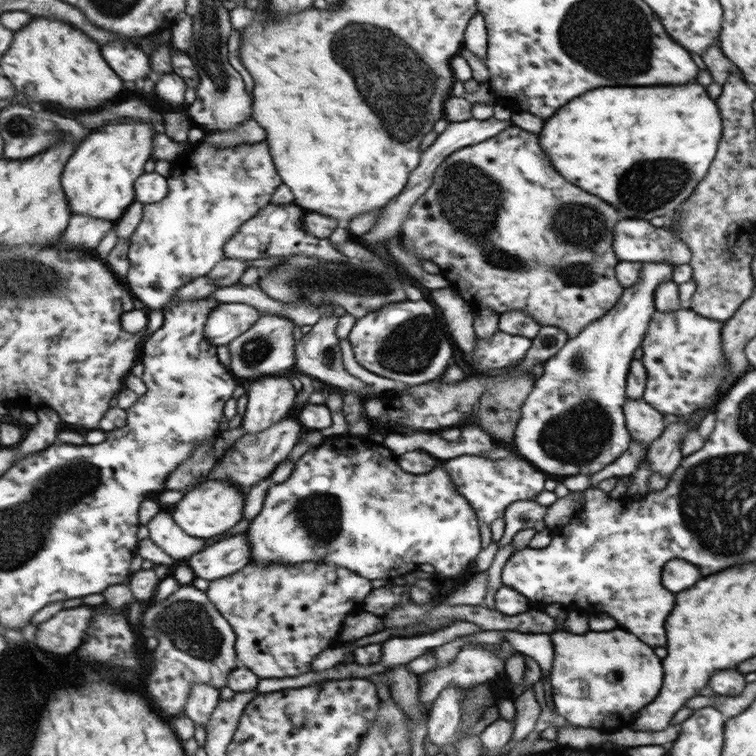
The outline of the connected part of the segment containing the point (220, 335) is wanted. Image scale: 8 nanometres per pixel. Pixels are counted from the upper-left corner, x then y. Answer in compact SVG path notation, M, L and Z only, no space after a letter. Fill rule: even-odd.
M220 303L207 324L207 338L218 346L226 346L246 334L262 315L255 306L244 303Z

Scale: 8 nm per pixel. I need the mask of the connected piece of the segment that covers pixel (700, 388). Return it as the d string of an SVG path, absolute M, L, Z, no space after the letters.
M682 307L670 313L656 312L641 345L643 350L641 361L647 372L643 399L650 406L663 415L676 414L682 418L697 412L700 407L710 403L714 397L718 396L720 389L729 388L736 382L736 380L728 378L730 364L722 352L722 327L724 324L720 320L704 318L693 310Z

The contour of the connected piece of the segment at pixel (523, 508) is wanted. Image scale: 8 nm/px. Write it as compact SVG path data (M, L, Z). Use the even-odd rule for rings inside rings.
M520 500L513 502L504 512L505 530L498 541L498 550L513 541L514 536L526 528L534 528L536 521L543 521L547 507L535 501Z

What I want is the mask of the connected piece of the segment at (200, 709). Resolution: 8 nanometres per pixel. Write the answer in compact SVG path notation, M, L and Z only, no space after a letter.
M196 684L192 688L192 696L188 700L187 716L196 724L204 725L208 729L208 724L212 722L212 714L221 702L220 690L212 684Z

